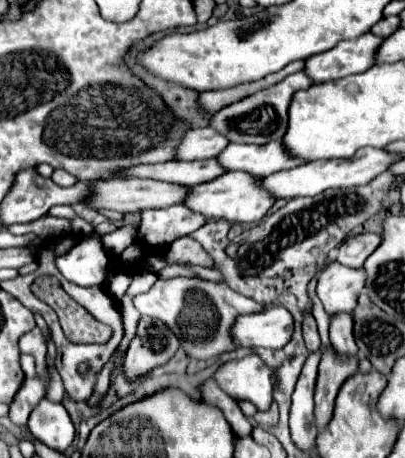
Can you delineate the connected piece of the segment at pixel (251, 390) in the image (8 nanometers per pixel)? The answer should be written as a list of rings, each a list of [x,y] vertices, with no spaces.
[[[257,355],[229,361],[218,368],[214,378],[223,391],[237,401],[251,401],[259,411],[273,403],[272,369]]]

